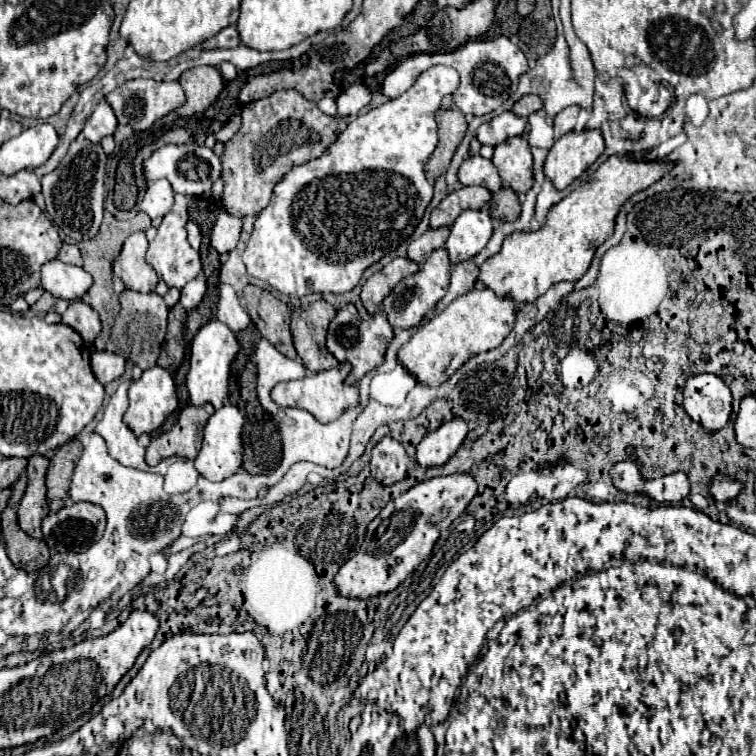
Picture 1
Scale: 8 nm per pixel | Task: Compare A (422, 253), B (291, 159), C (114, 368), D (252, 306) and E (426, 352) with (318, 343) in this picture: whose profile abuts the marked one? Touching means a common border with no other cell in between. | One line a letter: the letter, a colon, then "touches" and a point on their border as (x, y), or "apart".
A: apart
B: apart
C: apart
D: touches (292, 335)
E: apart

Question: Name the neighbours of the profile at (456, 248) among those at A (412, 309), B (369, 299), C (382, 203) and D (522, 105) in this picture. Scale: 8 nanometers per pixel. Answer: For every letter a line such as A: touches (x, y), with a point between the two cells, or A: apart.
A: touches (448, 256)
B: apart
C: apart
D: apart

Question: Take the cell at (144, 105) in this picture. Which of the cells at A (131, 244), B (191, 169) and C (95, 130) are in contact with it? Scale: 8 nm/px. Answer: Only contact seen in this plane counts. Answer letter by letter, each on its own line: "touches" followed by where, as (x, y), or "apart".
A: apart
B: apart
C: touches (112, 110)

